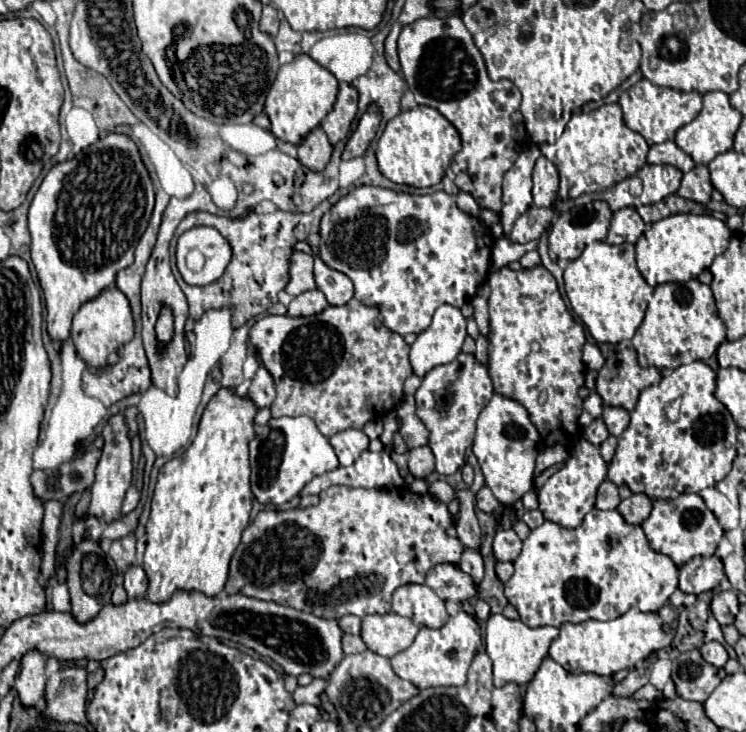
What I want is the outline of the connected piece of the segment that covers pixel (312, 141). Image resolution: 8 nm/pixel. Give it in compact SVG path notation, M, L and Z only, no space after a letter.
M317 126L305 136L305 140L297 146L297 150L299 150L299 162L303 166L307 166L313 172L323 172L325 166L329 164L333 146L329 144L323 128Z

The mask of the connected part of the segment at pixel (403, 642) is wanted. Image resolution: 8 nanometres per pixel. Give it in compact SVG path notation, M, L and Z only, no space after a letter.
M395 612L365 616L361 622L361 638L365 646L385 658L409 648L417 632L419 628L409 618L397 616Z

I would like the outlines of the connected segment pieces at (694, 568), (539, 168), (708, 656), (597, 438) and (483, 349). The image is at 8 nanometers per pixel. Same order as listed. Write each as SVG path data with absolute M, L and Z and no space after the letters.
M717 556L693 558L679 568L679 590L685 594L709 592L719 586L723 576L723 564Z
M541 156L533 168L533 204L549 206L553 204L559 188L559 174L551 160Z
M705 642L701 648L699 648L701 656L705 662L717 666L717 668L723 668L725 662L727 662L727 650L719 644L719 642Z
M601 418L593 420L593 422L585 428L585 438L587 438L591 444L595 444L595 446L599 446L603 440L607 440L607 436L609 436L609 432L607 432L607 428L605 428L605 424L603 424Z
M479 336L479 340L477 340L477 350L475 350L475 358L481 362L481 364L485 364L485 366L489 366L489 340L485 338L485 336Z

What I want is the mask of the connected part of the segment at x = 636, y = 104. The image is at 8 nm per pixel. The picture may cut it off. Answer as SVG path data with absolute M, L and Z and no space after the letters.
M639 80L635 86L631 86L627 92L621 94L619 104L623 108L623 120L625 124L641 134L649 146L663 144L667 140L673 140L677 130L687 126L697 118L701 112L701 94L699 92L679 92L673 88L661 88L651 84L649 80Z

